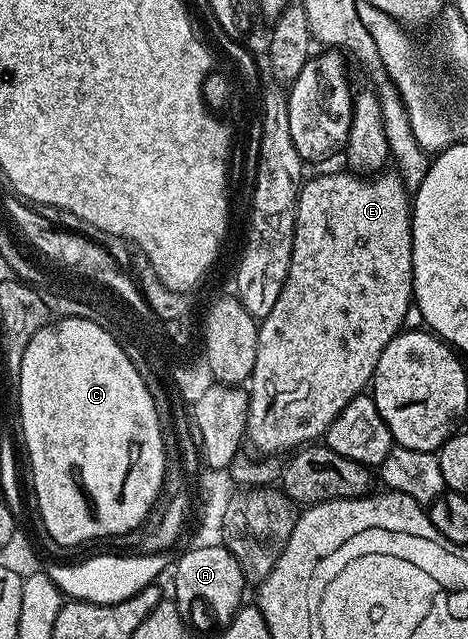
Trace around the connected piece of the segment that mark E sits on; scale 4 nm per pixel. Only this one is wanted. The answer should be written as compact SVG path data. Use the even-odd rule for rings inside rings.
M344 172L345 174L319 174L316 178L309 177L302 183L299 188L298 202L296 204L296 224L293 232L293 248L292 259L289 262L289 272L285 277L284 287L281 288L277 302L273 305L273 310L259 322L259 335L257 336L257 360L253 364L253 372L249 379L248 393L248 420L246 432L246 445L251 445L250 449L259 456L283 456L288 452L294 451L296 448L302 447L304 444L314 443L316 440L322 439L326 435L329 424L333 424L333 420L337 420L337 416L345 408L345 404L349 404L349 400L353 400L359 394L364 393L372 385L375 377L375 369L377 368L377 360L381 360L381 352L385 352L385 344L389 344L389 340L393 340L396 334L404 329L406 320L406 310L413 304L413 248L411 247L411 207L409 201L409 191L405 188L405 184L399 179L398 173L380 172L374 176L360 176L354 172Z

